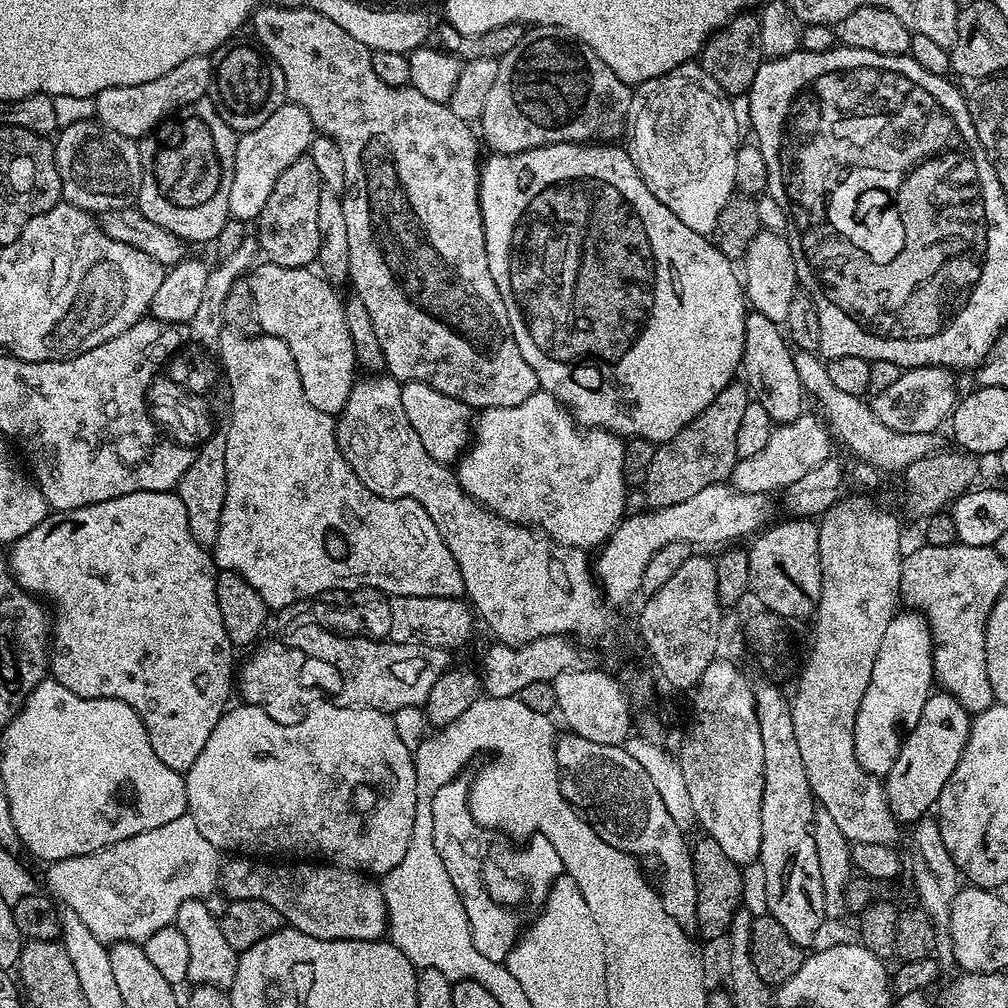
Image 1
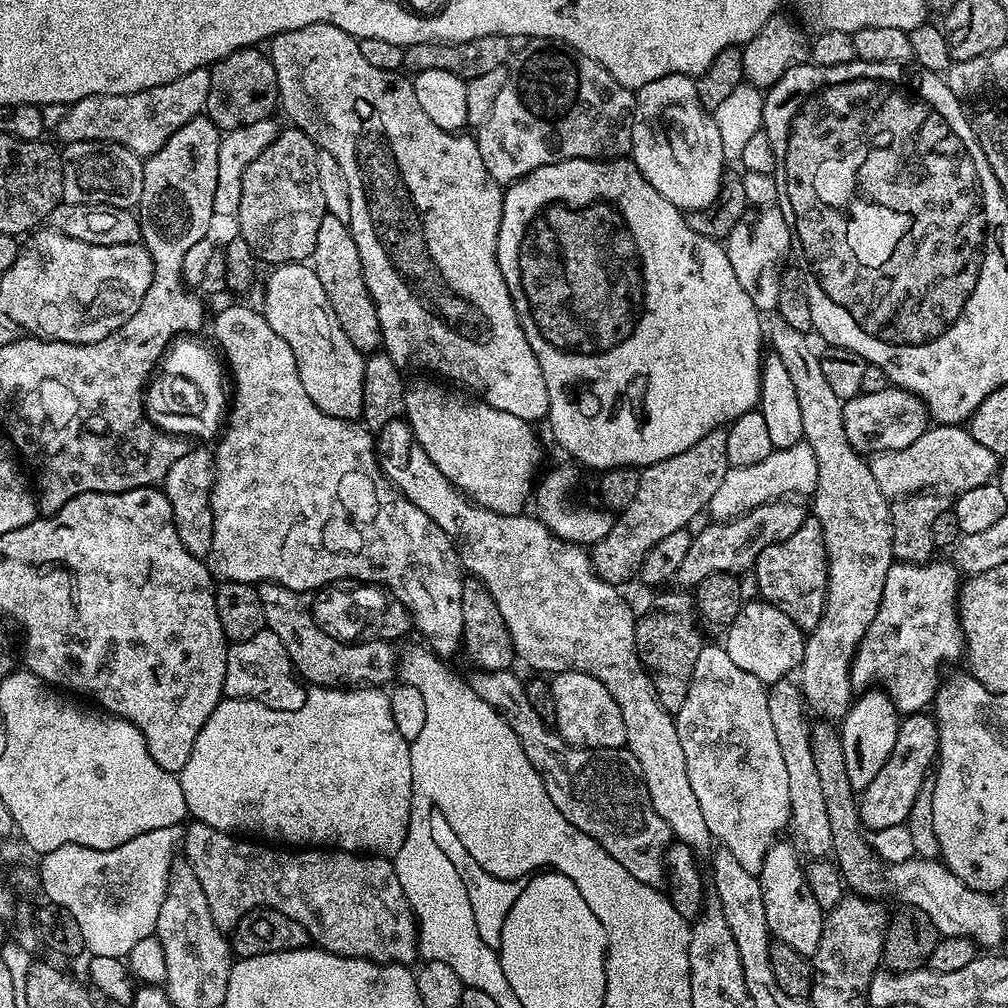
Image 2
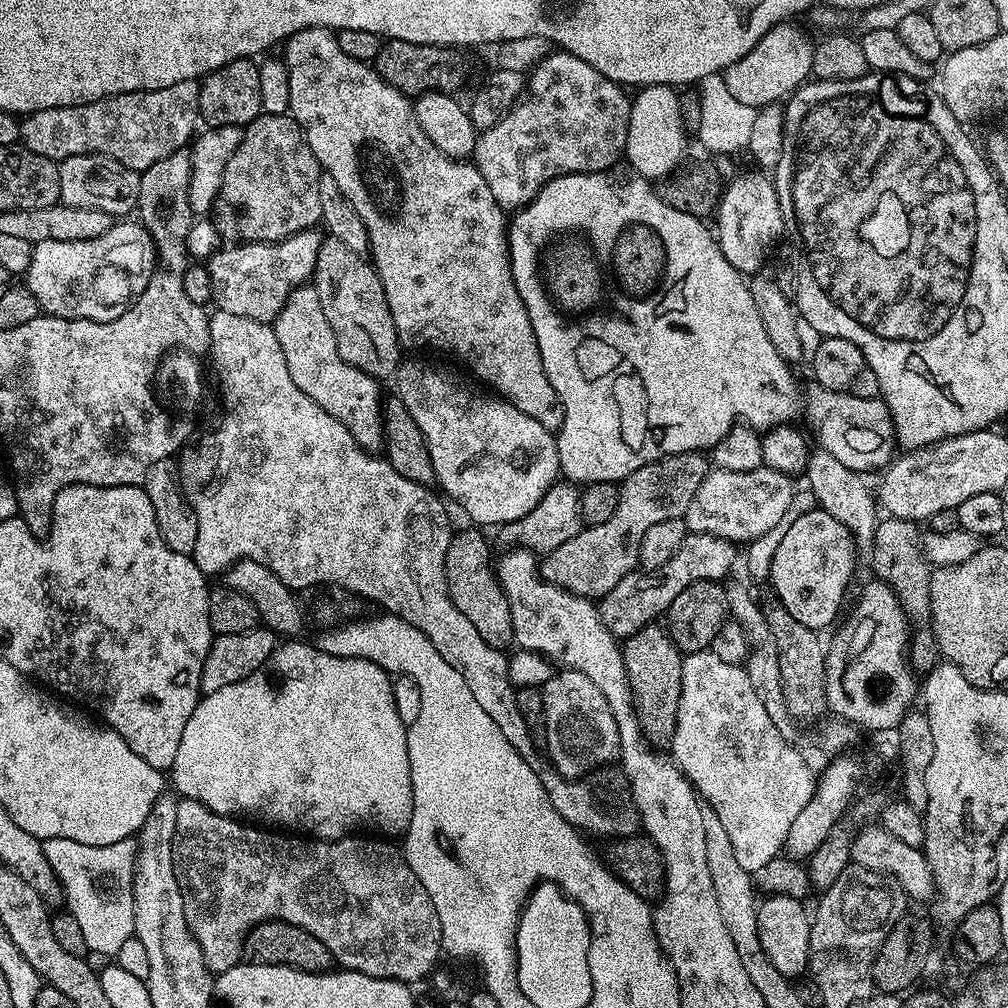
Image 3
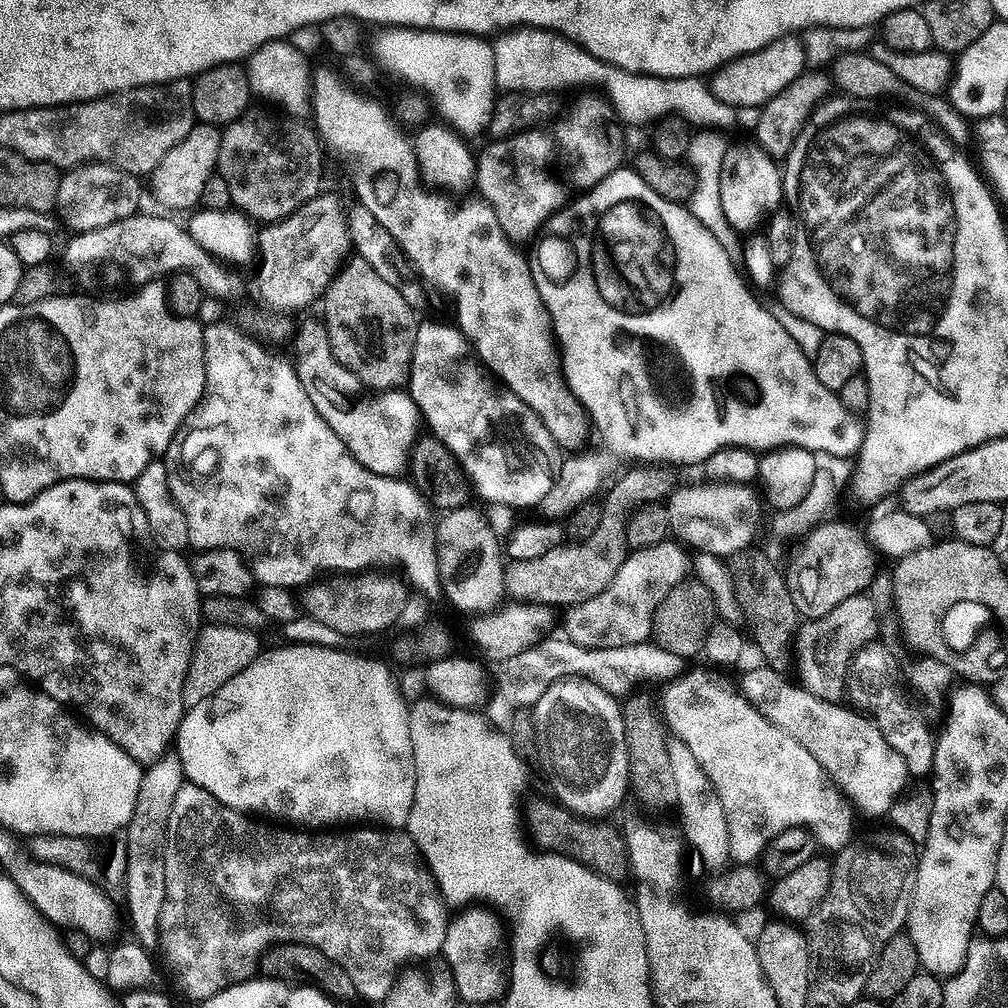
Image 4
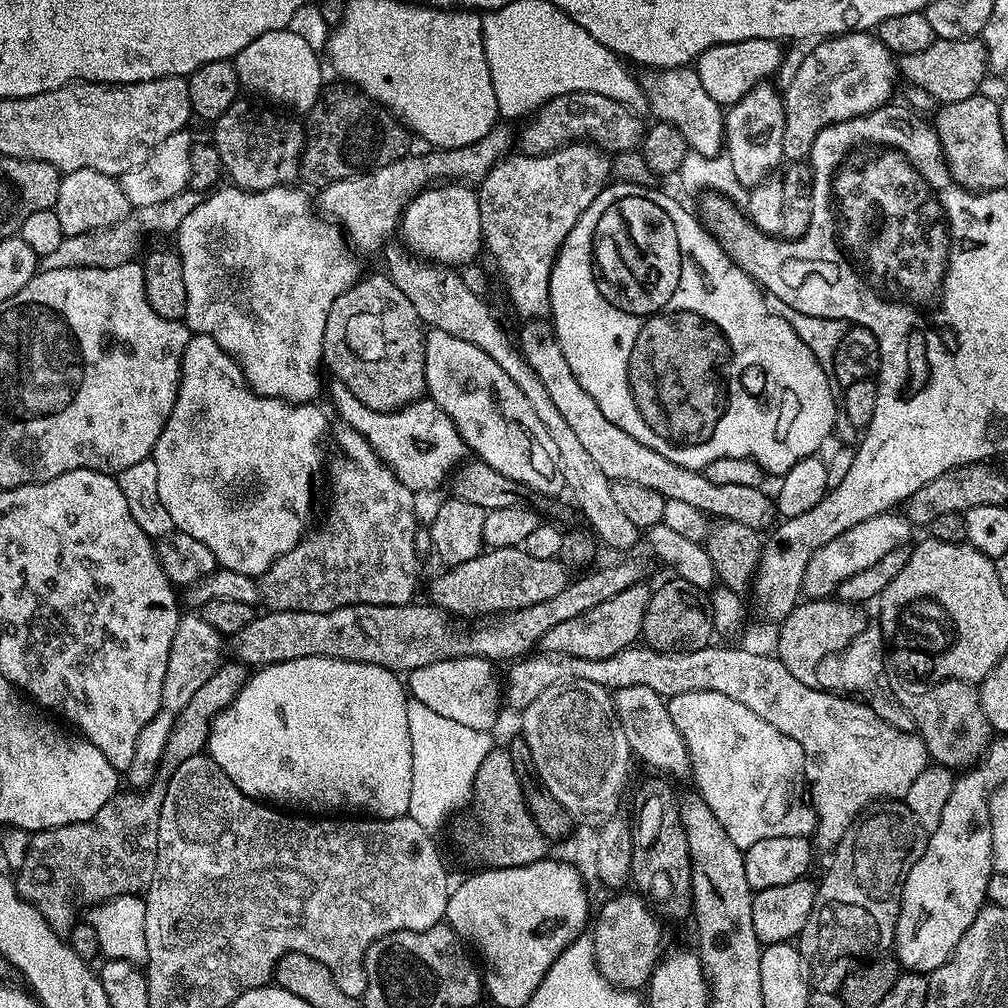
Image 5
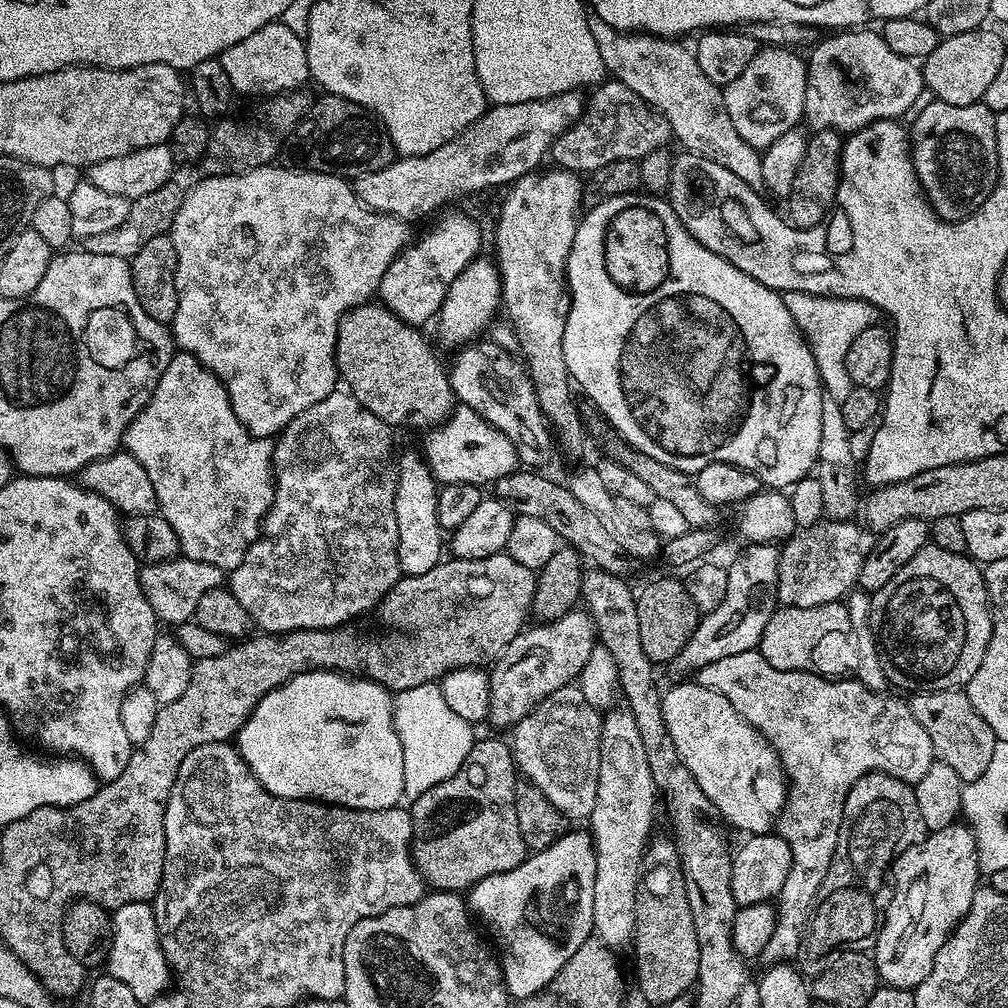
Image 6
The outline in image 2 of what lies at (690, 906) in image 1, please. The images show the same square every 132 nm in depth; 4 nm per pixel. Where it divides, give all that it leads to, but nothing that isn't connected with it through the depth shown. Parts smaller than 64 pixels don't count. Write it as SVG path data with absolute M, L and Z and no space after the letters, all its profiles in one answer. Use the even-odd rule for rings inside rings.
M476 670L473 673L470 676L472 692L508 721L526 758L543 779L550 802L558 806L566 820L601 844L610 858L626 866L635 883L663 885L666 880L664 855L674 837L658 810L654 810L654 802L650 802L650 790L646 790L638 758L634 758L626 746L576 748L565 742L549 721L538 718L534 706L530 706L530 698L526 698L524 680L516 677L515 671Z

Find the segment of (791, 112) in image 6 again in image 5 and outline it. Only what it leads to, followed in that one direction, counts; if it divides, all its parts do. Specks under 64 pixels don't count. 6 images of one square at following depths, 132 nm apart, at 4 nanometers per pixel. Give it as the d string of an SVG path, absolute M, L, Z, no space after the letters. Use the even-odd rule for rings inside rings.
M765 82L751 88L737 104L727 109L724 117L724 148L734 168L737 185L751 190L773 175L772 167L784 160L782 130L784 129L784 98Z

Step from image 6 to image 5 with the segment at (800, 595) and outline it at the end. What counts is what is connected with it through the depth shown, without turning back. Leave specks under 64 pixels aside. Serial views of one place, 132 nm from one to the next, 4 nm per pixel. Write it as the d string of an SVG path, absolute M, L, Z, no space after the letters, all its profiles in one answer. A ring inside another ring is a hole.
M895 511L883 512L881 516L866 518L866 522L858 522L858 526L850 526L836 538L812 552L806 562L806 572L801 576L801 593L810 600L822 600L831 597L839 589L841 582L853 576L858 570L874 566L878 558L886 558L890 550L905 547L909 542L908 535L914 532L914 526L907 516Z

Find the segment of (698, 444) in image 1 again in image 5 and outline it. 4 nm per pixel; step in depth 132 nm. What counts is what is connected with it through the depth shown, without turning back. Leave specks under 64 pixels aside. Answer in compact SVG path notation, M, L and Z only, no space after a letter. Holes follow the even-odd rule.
M523 547L488 548L470 562L445 567L432 580L428 592L431 603L456 618L487 618L501 612L513 612L534 602L546 602L567 586L570 572L559 559L530 558Z

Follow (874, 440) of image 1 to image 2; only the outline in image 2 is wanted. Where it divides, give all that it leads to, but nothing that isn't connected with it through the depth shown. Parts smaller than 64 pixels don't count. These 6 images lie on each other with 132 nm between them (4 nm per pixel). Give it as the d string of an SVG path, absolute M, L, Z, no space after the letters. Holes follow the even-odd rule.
M954 424L930 426L917 440L902 450L875 453L868 460L870 474L878 482L878 490L889 498L911 496L914 492L933 491L959 494L989 483L997 475L998 457L982 442L974 442L967 427Z

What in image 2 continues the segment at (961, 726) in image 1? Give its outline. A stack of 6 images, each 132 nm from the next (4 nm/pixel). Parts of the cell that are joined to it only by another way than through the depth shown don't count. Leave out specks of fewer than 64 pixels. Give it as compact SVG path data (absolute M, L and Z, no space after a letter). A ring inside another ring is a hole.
M927 711L910 712L901 719L898 738L894 738L894 750L886 758L886 766L878 770L874 782L862 789L858 796L858 809L861 825L869 833L886 830L886 826L905 823L911 807L920 792L925 791L924 779L929 779L930 769L937 759L938 726L935 715Z

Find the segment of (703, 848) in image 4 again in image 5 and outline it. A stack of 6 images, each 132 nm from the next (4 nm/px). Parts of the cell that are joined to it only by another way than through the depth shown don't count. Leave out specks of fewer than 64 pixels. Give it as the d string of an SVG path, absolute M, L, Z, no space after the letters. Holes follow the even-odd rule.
M626 686L615 689L616 713L622 722L622 730L626 734L626 742L632 748L633 757L645 760L652 768L657 768L657 773L665 777L692 775L690 754L686 750L686 742L682 734L678 734L678 726L668 713L665 697L660 696L650 686Z

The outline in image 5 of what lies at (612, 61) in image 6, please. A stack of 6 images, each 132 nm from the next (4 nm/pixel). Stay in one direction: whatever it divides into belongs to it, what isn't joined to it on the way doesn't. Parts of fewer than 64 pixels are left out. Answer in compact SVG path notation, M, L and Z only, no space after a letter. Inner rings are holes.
M685 66L683 68L661 68L659 70L653 71L653 75L649 78L648 84L646 80L646 95L648 97L648 108L650 112L653 112L655 119L657 121L664 121L666 123L672 124L674 127L677 127L681 131L682 137L685 138L689 149L694 152L698 152L702 155L708 156L719 156L721 155L722 149L724 148L724 117L726 115L725 109L718 102L714 102L714 98L710 98L710 94L706 94L706 90L702 87L702 82L698 78L695 67Z

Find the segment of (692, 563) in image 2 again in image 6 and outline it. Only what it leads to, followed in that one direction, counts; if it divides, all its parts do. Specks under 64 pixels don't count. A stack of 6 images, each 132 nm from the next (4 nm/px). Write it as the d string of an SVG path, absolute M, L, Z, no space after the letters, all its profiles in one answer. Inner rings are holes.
M573 610L567 612L564 617L560 620L550 620L547 622L540 622L535 625L537 628L532 628L532 626L525 627L524 631L519 632L511 642L509 642L507 646L507 651L505 651L504 655L499 657L491 665L490 675L489 675L489 706L488 706L488 714L486 717L487 723L492 723L496 728L508 728L511 729L513 726L519 724L520 720L526 718L528 715L538 707L538 705L543 702L547 696L550 694L554 694L560 688L565 688L566 685L573 683L579 677L580 672L586 666L587 659L590 658L590 654L594 649L598 646L598 637L596 635L596 625L593 624L591 616L588 615L587 611L584 610Z

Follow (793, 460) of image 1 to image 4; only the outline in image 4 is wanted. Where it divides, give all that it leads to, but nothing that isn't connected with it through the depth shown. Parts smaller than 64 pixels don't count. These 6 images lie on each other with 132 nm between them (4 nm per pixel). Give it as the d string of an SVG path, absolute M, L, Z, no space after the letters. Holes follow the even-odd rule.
M694 484L690 488L677 487L667 497L671 535L681 545L689 549L692 547L697 553L731 558L737 552L745 551L755 541L752 539L760 524L760 500L756 497L755 487L746 484L704 484Z

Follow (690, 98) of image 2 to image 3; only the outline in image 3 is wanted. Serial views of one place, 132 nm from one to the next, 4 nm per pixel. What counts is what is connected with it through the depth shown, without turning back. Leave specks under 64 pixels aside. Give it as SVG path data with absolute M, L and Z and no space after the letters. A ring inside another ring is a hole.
M650 84L639 89L637 96L631 97L632 109L630 110L630 126L626 130L626 146L624 156L626 164L633 169L635 175L644 177L649 182L663 181L671 177L676 167L684 160L684 151L688 148L689 133L683 124L683 112L679 105L680 92L671 84Z

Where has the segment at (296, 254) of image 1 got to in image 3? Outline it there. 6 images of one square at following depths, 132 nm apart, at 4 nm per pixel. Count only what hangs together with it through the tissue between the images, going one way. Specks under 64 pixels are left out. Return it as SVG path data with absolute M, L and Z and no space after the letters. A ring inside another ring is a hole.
M263 112L245 125L238 149L226 164L221 195L238 212L240 234L245 241L272 243L285 240L294 233L309 231L321 221L319 183L323 175L323 169L306 142L301 125L289 113L272 115Z

